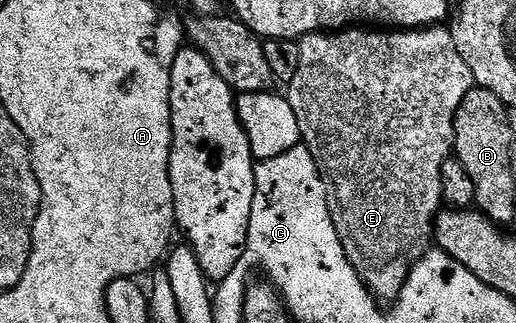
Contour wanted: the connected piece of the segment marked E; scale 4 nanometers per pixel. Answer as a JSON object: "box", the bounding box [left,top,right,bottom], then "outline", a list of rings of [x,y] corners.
{"box":[286,25,476,301],"outline":[[[444,25],[419,29],[341,29],[331,33],[305,35],[299,40],[299,45],[298,74],[294,76],[294,81],[286,85],[286,97],[290,101],[290,109],[294,109],[294,117],[298,117],[303,146],[314,157],[320,170],[320,180],[328,190],[328,208],[338,233],[338,241],[350,265],[354,265],[358,277],[377,300],[394,301],[402,293],[413,265],[433,246],[434,224],[444,203],[442,165],[446,159],[453,158],[458,105],[462,105],[462,97],[466,97],[466,93],[470,93],[476,86],[476,79],[470,73],[470,65],[462,61],[451,30]]]}

